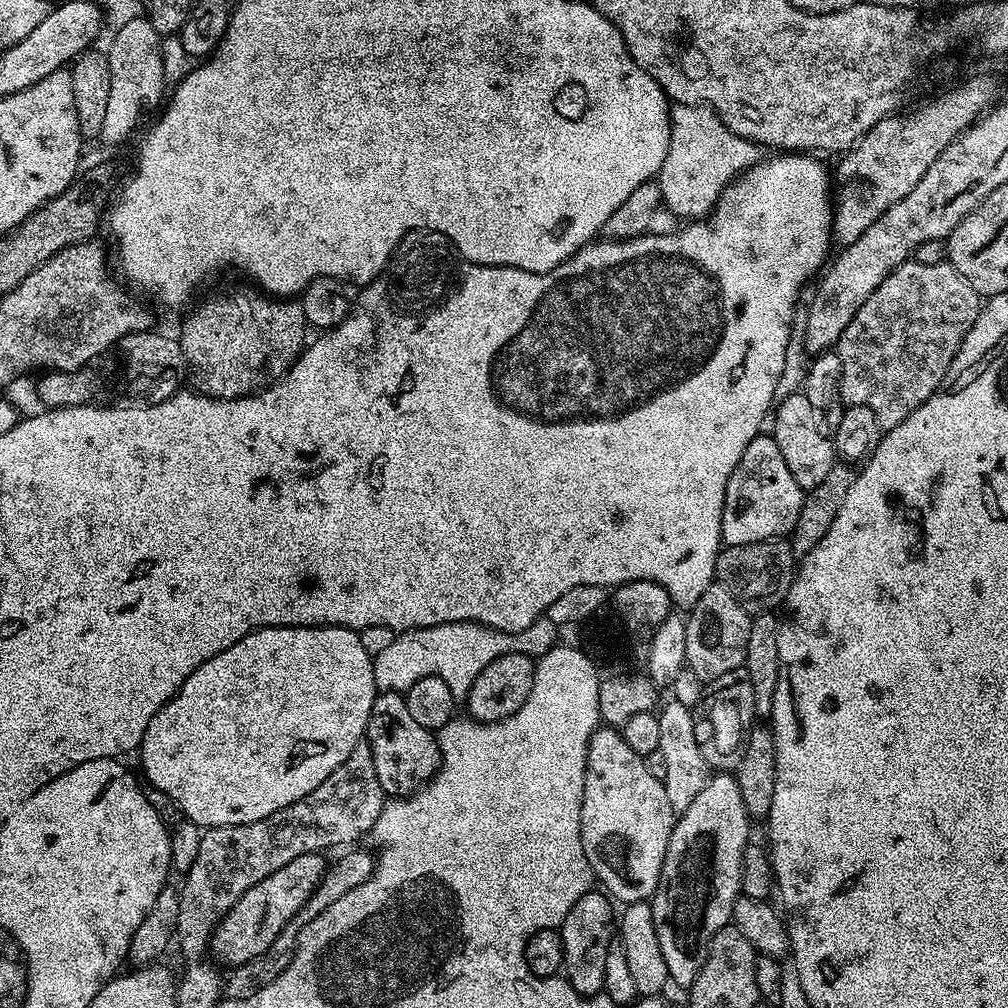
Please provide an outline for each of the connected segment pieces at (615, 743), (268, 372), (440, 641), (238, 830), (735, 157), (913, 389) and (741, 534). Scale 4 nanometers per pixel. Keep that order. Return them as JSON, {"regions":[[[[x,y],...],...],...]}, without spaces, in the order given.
{"regions":[[[[611,726],[597,727],[588,743],[588,769],[584,779],[580,833],[595,879],[605,884],[603,887],[613,901],[621,905],[639,904],[656,893],[662,862],[666,858],[666,846],[670,846],[670,834],[676,818],[677,813],[672,811],[670,798],[666,798],[664,782],[650,774],[645,757],[630,750],[623,731]]],[[[228,292],[225,296],[204,300],[185,318],[180,328],[178,339],[183,363],[192,371],[196,379],[195,387],[206,396],[219,400],[237,400],[240,396],[250,396],[269,382],[279,381],[305,347],[303,303],[292,298],[269,298],[256,292]]],[[[464,621],[397,633],[394,642],[373,657],[375,684],[379,691],[404,694],[421,678],[441,677],[450,686],[450,692],[456,700],[462,702],[467,699],[478,674],[502,653],[526,653],[533,658],[544,656],[557,641],[557,631],[550,626],[545,629],[545,632],[529,630],[516,635],[500,632],[485,624]]],[[[361,742],[350,750],[350,758],[346,758],[322,786],[314,786],[306,798],[298,798],[298,802],[266,818],[258,818],[258,822],[207,829],[198,858],[194,858],[194,866],[183,877],[184,889],[181,887],[178,892],[180,905],[175,927],[178,944],[180,940],[188,952],[200,952],[203,948],[205,951],[213,928],[250,886],[262,882],[262,878],[274,874],[274,870],[282,870],[282,866],[302,854],[323,853],[324,848],[356,840],[359,836],[367,837],[385,803],[386,797],[374,770],[374,754],[366,742]]],[[[673,103],[670,111],[670,150],[658,177],[662,204],[676,216],[704,218],[713,211],[721,192],[733,177],[745,166],[757,163],[758,148],[752,141],[731,132],[711,108]]],[[[916,263],[898,266],[885,278],[882,286],[878,286],[878,290],[866,298],[862,310],[854,314],[850,326],[846,326],[834,349],[842,362],[840,396],[845,405],[870,406],[884,430],[901,424],[907,416],[914,414],[914,410],[918,410],[918,406],[941,391],[947,381],[950,366],[966,334],[970,334],[970,326],[974,326],[982,307],[982,297],[951,264]]],[[[771,434],[756,436],[750,446],[746,446],[734,474],[728,479],[721,541],[733,548],[787,537],[798,522],[805,495],[805,489],[794,482],[794,474],[790,474],[790,466],[786,466],[786,458],[782,458],[776,439]]]]}

